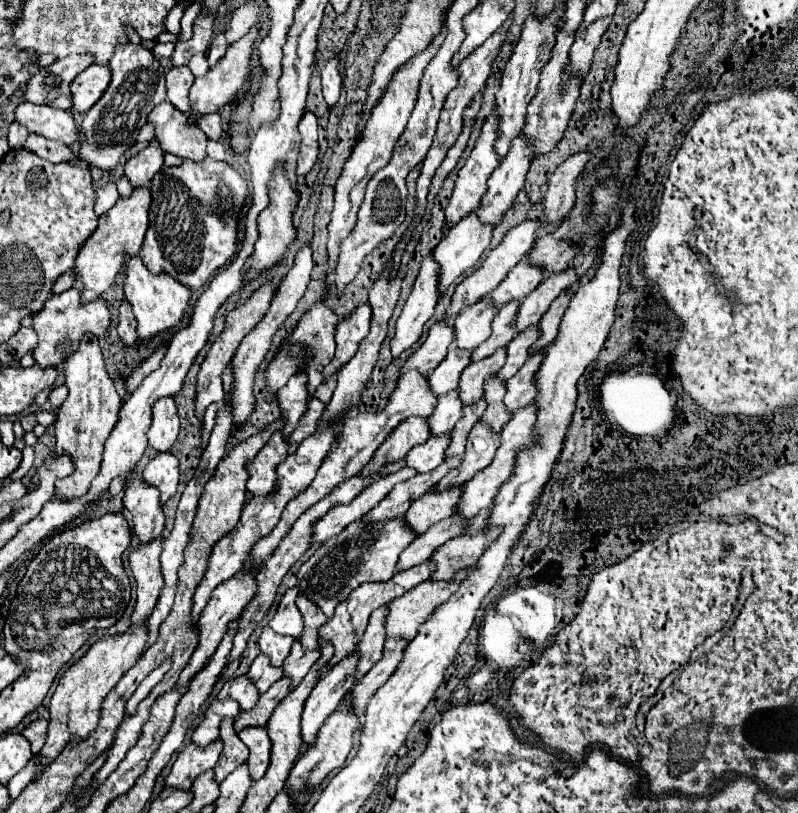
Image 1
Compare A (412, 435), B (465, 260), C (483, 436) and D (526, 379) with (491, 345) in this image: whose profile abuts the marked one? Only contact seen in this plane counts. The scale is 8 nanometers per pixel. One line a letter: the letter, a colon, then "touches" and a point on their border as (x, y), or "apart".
A: apart
B: apart
C: apart
D: apart

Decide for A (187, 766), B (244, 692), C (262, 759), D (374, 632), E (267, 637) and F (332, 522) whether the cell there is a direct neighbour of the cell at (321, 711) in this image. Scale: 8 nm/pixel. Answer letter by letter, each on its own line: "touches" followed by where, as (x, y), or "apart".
A: apart
B: apart
C: apart
D: touches (357, 663)
E: apart
F: apart

